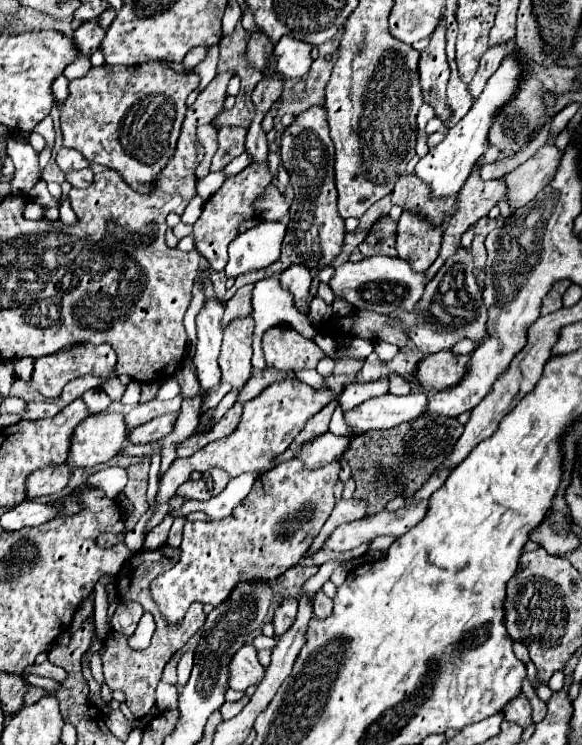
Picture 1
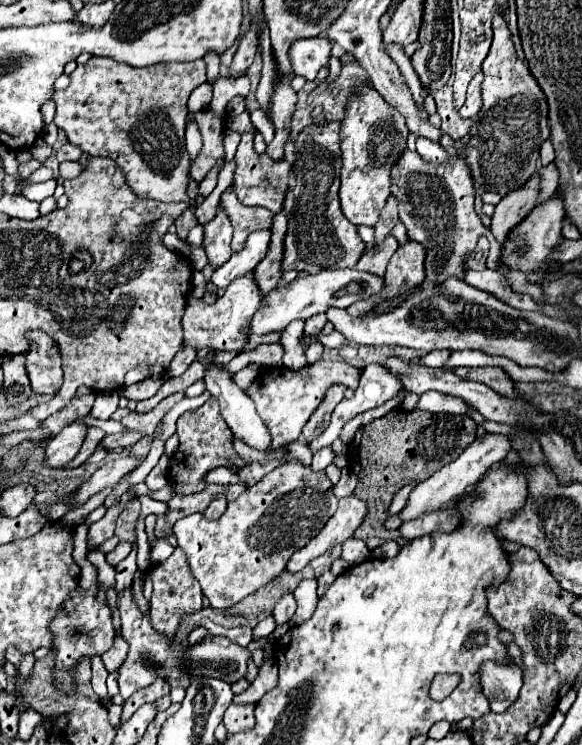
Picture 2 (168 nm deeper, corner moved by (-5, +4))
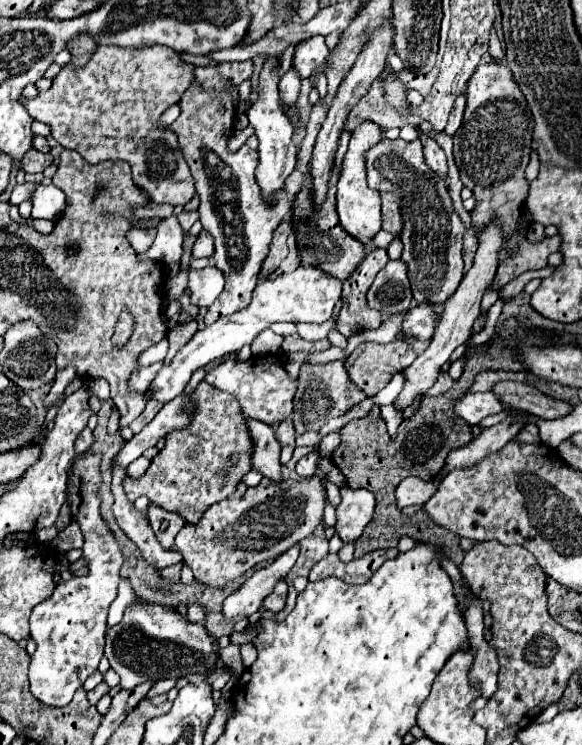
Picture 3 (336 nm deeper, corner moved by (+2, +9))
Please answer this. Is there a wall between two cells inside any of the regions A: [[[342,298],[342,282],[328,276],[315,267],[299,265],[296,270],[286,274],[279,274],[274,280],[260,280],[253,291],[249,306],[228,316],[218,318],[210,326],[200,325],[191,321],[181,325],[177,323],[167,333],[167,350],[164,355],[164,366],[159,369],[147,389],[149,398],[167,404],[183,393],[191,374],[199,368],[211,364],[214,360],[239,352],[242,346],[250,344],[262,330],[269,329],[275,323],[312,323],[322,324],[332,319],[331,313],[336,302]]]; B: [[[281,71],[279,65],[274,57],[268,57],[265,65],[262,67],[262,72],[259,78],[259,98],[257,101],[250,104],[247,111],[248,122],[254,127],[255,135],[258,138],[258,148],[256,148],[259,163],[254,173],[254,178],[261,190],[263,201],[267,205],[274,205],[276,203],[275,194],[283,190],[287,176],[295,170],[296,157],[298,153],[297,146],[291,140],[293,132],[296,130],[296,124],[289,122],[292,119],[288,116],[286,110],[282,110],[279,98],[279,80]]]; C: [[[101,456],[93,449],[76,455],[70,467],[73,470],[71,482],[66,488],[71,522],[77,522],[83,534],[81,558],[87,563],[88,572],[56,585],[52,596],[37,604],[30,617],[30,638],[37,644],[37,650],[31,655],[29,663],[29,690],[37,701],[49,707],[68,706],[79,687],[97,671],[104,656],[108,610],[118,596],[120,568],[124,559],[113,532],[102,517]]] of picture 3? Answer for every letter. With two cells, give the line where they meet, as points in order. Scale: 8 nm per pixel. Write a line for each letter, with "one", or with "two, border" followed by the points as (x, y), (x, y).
A: two, border (200, 325), (189, 341), (169, 362), (164, 364)
B: one
C: one

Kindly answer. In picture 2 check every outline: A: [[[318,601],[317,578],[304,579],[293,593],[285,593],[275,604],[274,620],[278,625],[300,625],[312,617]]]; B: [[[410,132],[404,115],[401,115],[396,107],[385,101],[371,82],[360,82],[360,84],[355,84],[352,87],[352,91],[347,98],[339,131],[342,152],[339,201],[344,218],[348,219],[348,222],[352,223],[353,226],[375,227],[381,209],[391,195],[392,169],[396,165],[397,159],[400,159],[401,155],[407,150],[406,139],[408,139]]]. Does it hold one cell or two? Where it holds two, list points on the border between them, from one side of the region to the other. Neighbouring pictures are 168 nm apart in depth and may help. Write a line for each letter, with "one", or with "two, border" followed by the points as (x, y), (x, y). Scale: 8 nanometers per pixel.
A: two, border (293, 593), (296, 601), (296, 610), (289, 619), (289, 622)
B: one

